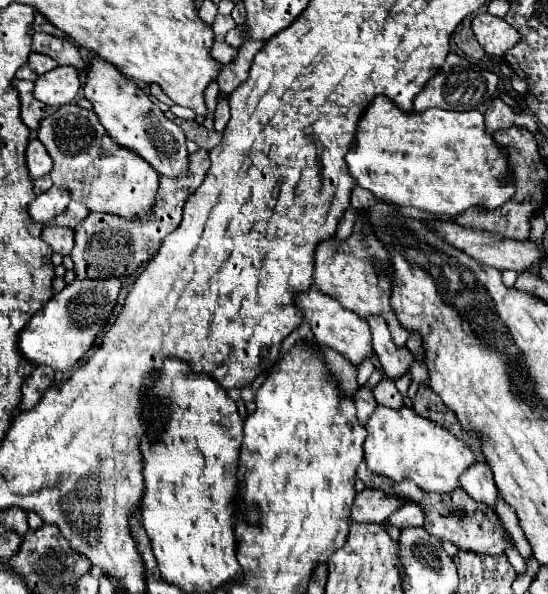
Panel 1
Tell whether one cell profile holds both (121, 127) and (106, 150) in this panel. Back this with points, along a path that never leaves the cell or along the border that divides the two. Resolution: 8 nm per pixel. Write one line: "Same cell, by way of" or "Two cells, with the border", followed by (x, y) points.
Two cells, with the border (93, 110), (103, 128), (107, 130), (108, 137), (111, 137), (111, 140), (116, 142), (116, 145), (132, 150), (132, 153), (138, 154), (146, 162)

